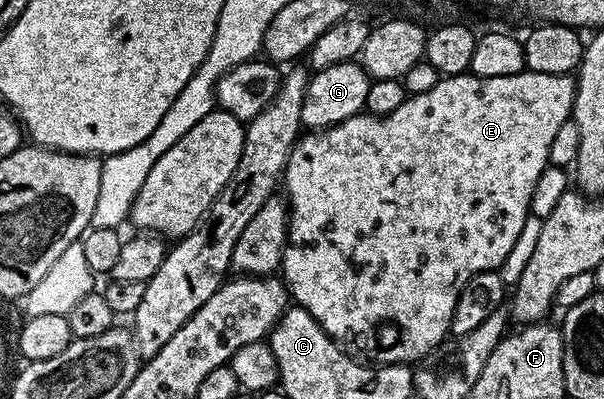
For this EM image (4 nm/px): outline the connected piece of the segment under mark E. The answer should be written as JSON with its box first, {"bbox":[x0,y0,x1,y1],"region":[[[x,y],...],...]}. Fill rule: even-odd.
{"bbox":[280,70,575,364],"region":[[[531,70],[516,76],[491,78],[477,78],[469,72],[451,74],[439,77],[436,88],[409,95],[404,104],[400,104],[396,112],[388,112],[388,116],[363,112],[326,130],[303,133],[288,156],[284,175],[288,225],[280,277],[286,284],[289,297],[322,325],[332,341],[351,351],[363,350],[370,354],[371,363],[414,364],[437,350],[438,345],[450,334],[452,308],[456,308],[456,300],[464,284],[468,284],[468,280],[480,272],[502,267],[504,260],[508,260],[508,252],[512,252],[512,244],[516,244],[520,236],[520,228],[524,228],[524,220],[531,217],[532,188],[536,188],[540,172],[544,172],[549,163],[548,148],[552,148],[552,139],[560,124],[571,121],[574,113],[574,83],[575,79],[568,74],[544,76]]]}

